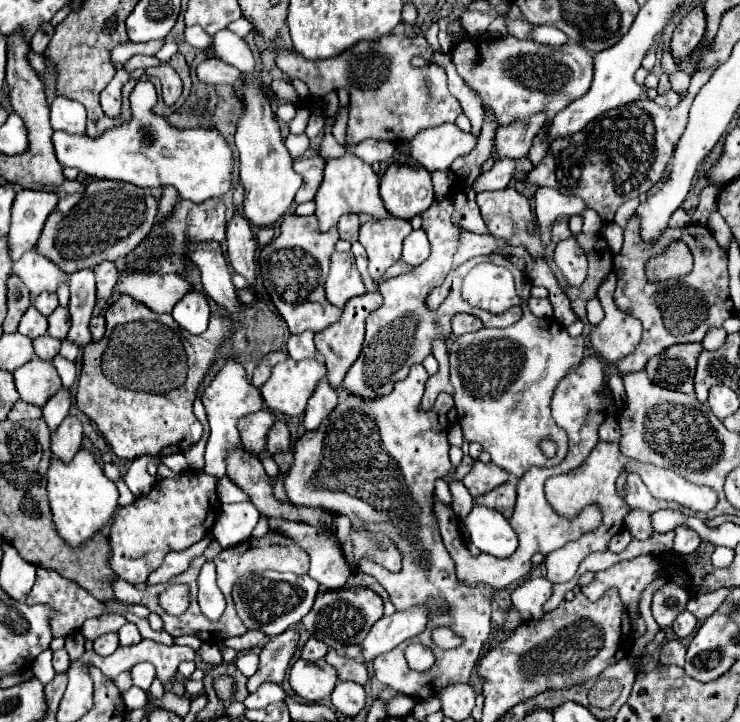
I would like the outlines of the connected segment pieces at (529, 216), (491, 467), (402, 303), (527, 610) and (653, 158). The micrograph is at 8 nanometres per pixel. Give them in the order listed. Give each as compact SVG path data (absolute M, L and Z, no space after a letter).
M503 188L503 190L497 190L497 192L481 192L481 194L477 194L475 202L479 204L481 216L483 216L487 228L489 228L489 232L491 232L493 236L505 238L505 240L509 240L509 244L513 244L513 246L525 246L525 250L527 250L529 254L537 254L537 256L545 258L549 264L553 264L551 254L553 254L555 244L561 242L561 240L565 240L565 238L571 234L571 232L569 232L569 226L567 226L569 220L567 220L567 218L559 218L559 220L553 224L553 240L551 240L551 246L543 248L539 236L531 236L531 234L527 232L527 224L529 224L535 216L533 216L533 212L531 212L529 200L527 200L525 196L521 196L515 188Z
M477 460L473 464L473 470L463 478L463 484L469 490L469 494L473 498L477 498L477 496L501 486L503 482L507 482L507 478L509 478L509 474L503 468L499 468L491 462L483 464L483 462Z
M455 184L445 198L435 200L431 204L431 208L421 214L421 227L425 230L429 242L433 244L433 250L431 250L431 256L427 258L427 262L423 262L419 268L413 268L411 272L407 272L403 276L395 276L395 278L379 282L379 292L383 296L383 304L375 312L371 312L371 316L367 318L367 336L363 342L361 356L355 360L355 364L351 366L351 370L347 372L347 376L343 380L343 386L349 392L359 394L363 398L375 398L375 396L389 394L393 390L395 382L403 380L407 376L405 372L409 372L409 368L413 364L423 362L425 356L431 354L431 342L435 338L445 338L445 340L449 338L447 316L443 318L437 312L429 310L425 300L433 288L443 284L447 272L453 266L451 262L453 262L453 254L459 246L459 236L465 232L451 220L453 196L455 196L455 192L459 192L459 188L463 188L463 186Z
M529 578L511 594L513 606L521 620L541 620L545 616L543 604L551 598L551 582L547 578Z
M715 68L697 70L691 76L689 92L677 108L659 108L649 98L637 100L597 116L581 132L557 138L541 164L537 164L525 180L533 186L557 188L559 192L579 196L603 218L603 222L613 222L613 216L623 202L649 192L663 178L667 160L687 126L691 102L711 78L713 70Z

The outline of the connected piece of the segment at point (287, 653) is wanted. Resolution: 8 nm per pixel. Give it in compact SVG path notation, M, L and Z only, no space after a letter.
M289 628L287 632L271 638L263 650L261 650L261 660L259 660L259 670L249 678L247 688L249 692L255 692L263 682L275 682L281 684L289 666L289 660L297 648L299 634L297 630Z

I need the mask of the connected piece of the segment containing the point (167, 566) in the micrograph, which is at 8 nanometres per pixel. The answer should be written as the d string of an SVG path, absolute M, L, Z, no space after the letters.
M205 536L203 540L195 542L195 544L193 544L193 546L189 546L187 550L181 550L181 552L169 552L169 554L165 556L163 566L161 566L159 570L155 570L155 572L149 576L147 584L169 582L173 576L177 576L177 574L185 572L185 570L189 568L191 560L193 560L195 556L201 556L201 554L205 552L205 548L209 546L209 542L211 542L211 540L213 540L211 536Z

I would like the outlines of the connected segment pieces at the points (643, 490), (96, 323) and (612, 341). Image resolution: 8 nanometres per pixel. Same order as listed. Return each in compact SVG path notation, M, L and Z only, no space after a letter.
M629 474L627 484L629 484L629 490L627 490L625 502L627 502L631 508L639 508L639 510L647 510L647 512L657 512L657 510L663 510L663 508L673 508L673 510L679 510L679 512L691 516L691 510L687 510L685 506L679 506L679 504L675 504L675 502L665 502L665 500L653 498L653 496L649 494L647 486L643 484L643 480L641 480L637 474Z
M103 316L91 318L91 334L93 334L93 340L101 340L105 336L105 318Z
M611 272L597 292L597 298L605 310L605 318L591 330L593 350L609 364L617 364L617 360L631 354L641 340L641 322L621 312L613 302L615 284L617 278Z

